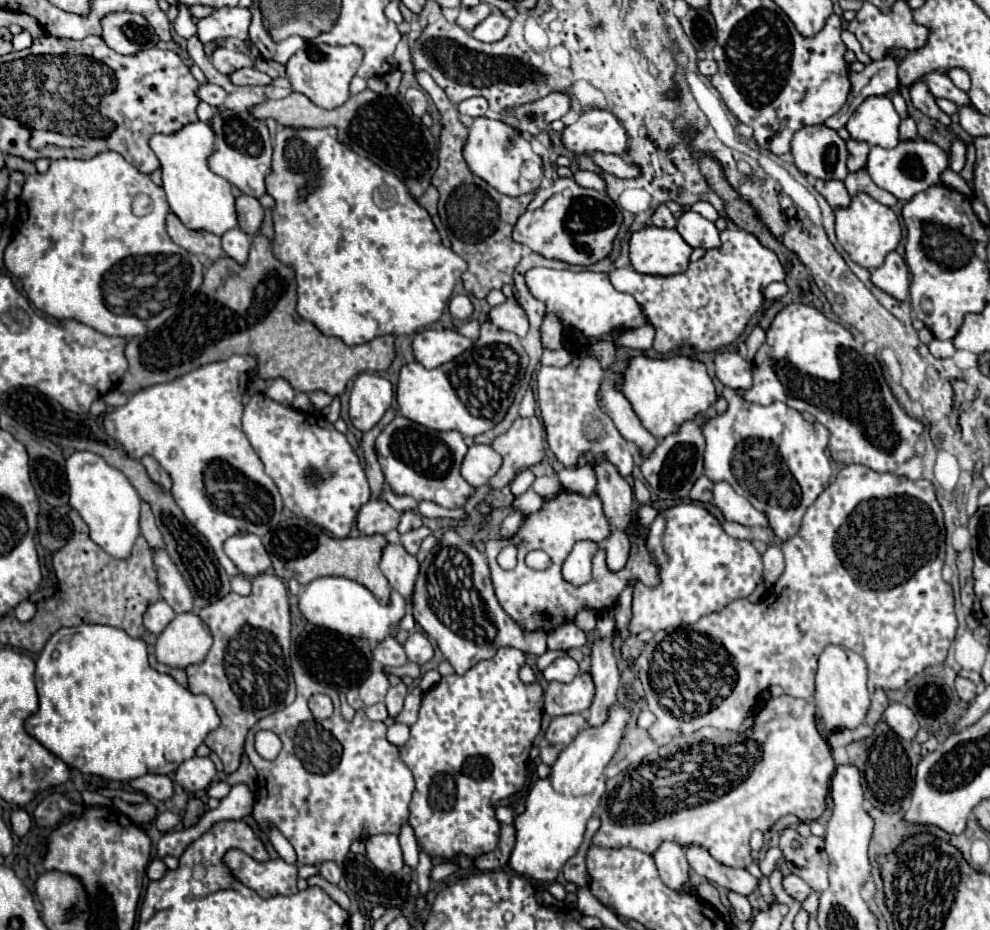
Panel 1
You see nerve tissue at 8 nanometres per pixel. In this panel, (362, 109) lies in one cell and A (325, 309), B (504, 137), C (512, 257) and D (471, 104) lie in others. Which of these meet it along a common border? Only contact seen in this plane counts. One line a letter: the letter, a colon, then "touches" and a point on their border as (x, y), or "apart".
A: touches (354, 153)
B: apart
C: touches (437, 162)
D: apart

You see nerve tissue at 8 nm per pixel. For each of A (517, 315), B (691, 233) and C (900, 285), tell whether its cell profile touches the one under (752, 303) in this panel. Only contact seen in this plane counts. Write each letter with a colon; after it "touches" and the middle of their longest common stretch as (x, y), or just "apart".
A: apart
B: touches (719, 245)
C: apart

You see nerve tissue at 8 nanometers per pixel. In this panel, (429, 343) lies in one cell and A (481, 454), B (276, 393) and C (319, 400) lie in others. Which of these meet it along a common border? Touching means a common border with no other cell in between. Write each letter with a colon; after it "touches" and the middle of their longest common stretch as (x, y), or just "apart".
A: apart
B: apart
C: apart

